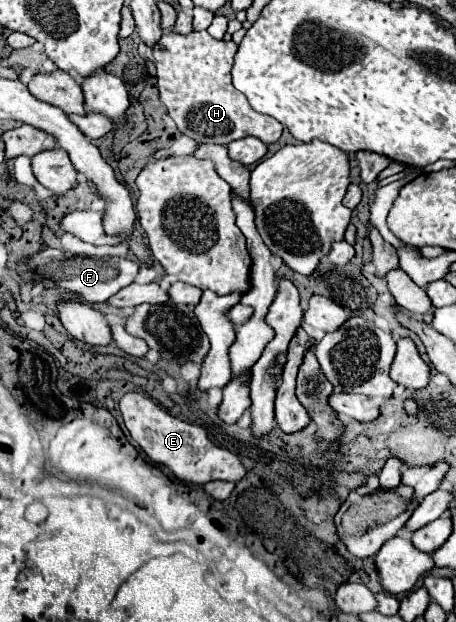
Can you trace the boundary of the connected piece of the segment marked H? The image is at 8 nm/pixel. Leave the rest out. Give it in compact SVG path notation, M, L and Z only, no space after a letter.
M172 29L166 31L154 47L160 101L176 127L198 143L228 145L240 137L252 135L270 145L280 139L282 125L276 119L254 111L246 95L232 85L230 69L236 51L238 45L234 41L218 41L210 37L208 31L194 31L188 35L180 35Z

